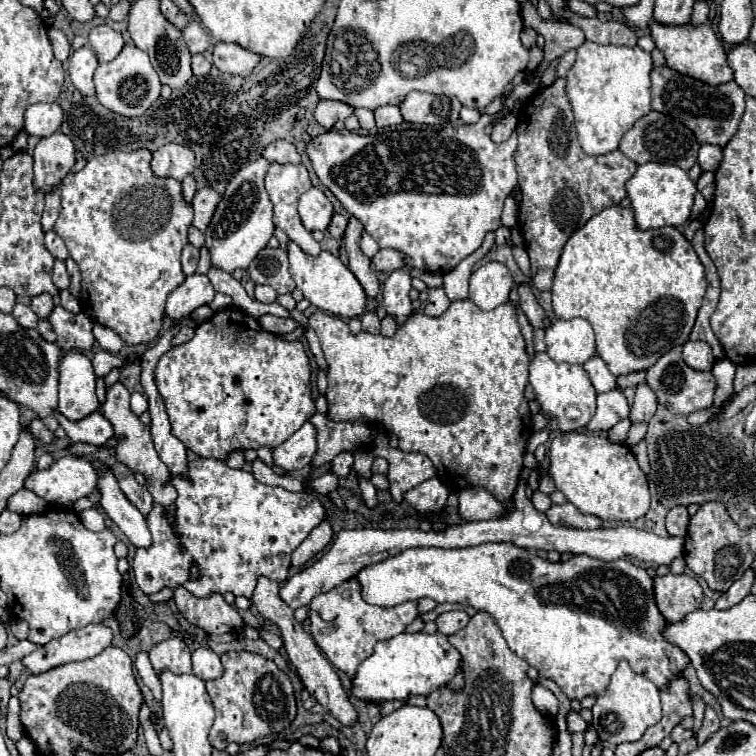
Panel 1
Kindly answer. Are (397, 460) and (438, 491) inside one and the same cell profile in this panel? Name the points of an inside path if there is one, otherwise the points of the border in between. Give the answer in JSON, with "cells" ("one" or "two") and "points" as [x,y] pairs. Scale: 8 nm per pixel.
{"cells":"two","points":[[405,499],[408,490],[412,490],[412,488],[426,480],[430,480],[430,478],[437,477]]}

